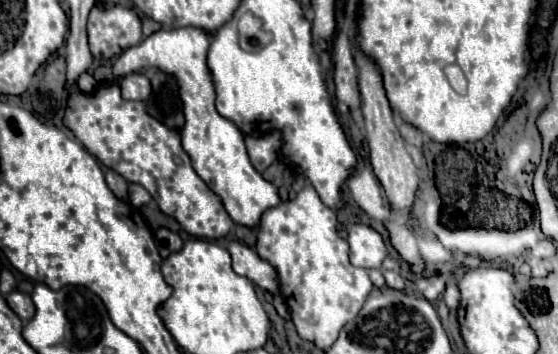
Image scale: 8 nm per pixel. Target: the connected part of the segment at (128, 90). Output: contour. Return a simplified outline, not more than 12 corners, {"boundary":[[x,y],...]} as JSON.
{"boundary":[[128,74],[120,84],[126,100],[148,100],[150,80]]}

